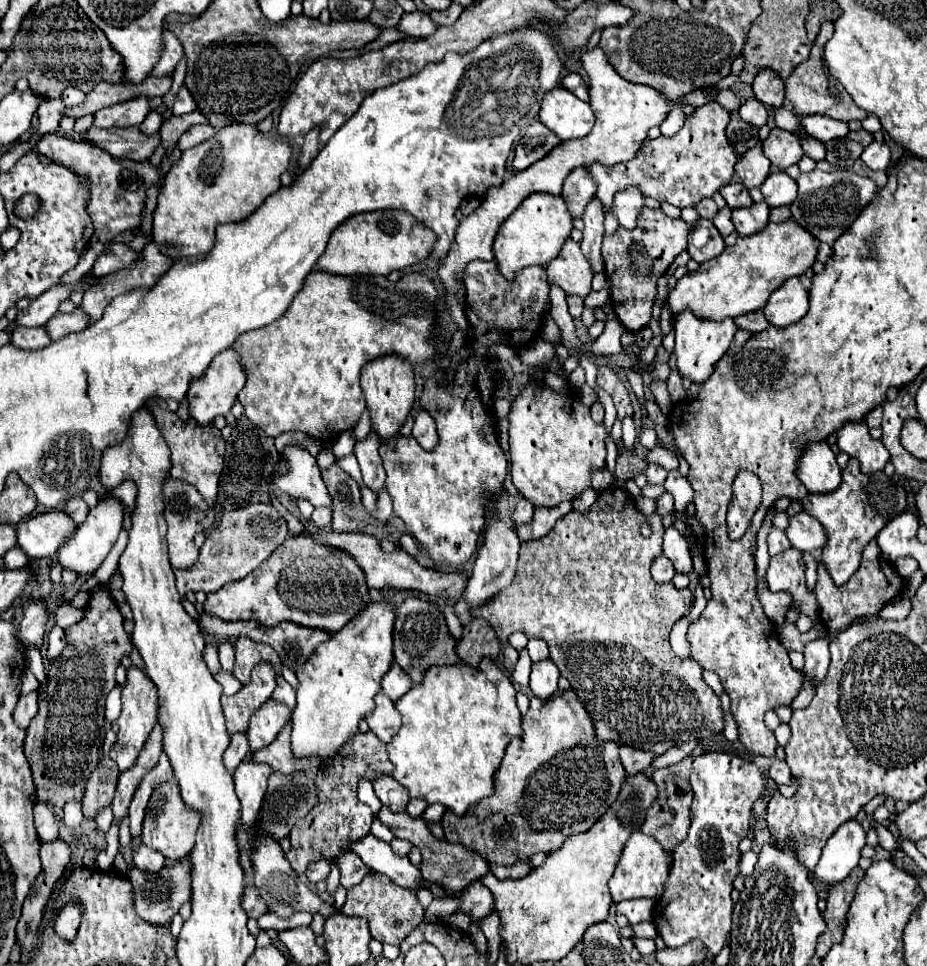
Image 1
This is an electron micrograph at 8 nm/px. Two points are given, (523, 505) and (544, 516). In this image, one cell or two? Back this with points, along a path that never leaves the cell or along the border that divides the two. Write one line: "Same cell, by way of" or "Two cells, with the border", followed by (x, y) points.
Two cells, with the border (514, 527), (528, 525), (529, 523), (531, 523), (534, 512), (536, 510)

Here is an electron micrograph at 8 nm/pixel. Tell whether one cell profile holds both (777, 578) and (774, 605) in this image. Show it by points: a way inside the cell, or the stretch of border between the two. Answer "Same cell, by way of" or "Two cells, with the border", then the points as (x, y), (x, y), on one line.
Two cells, with the border (766, 579), (769, 591), (772, 591), (773, 593), (785, 592), (791, 596), (792, 607)

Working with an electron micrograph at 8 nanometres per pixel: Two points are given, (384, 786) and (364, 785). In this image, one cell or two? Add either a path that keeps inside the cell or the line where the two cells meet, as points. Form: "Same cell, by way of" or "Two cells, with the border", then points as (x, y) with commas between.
Two cells, with the border (372, 782), (375, 790), (375, 795), (377, 795), (379, 801), (381, 801), (382, 806)

